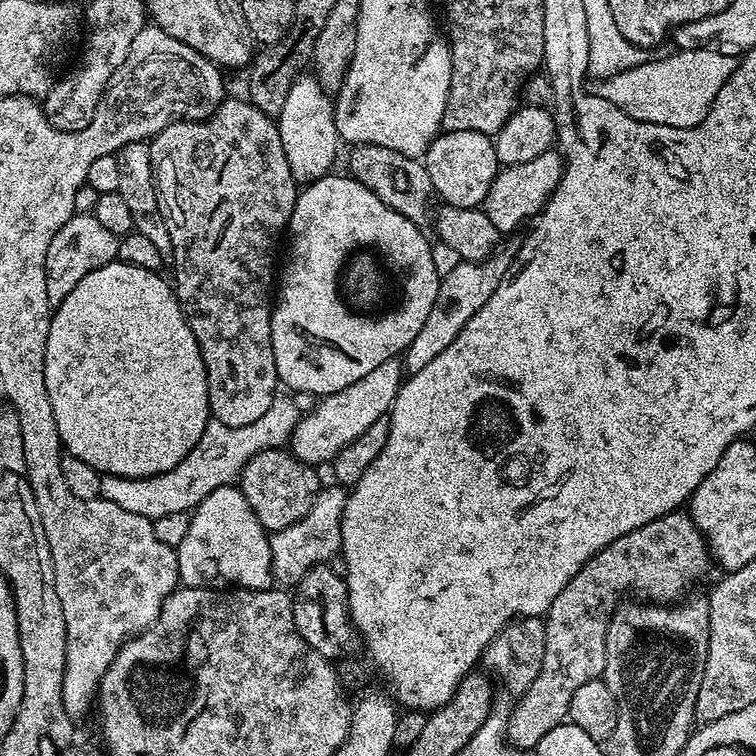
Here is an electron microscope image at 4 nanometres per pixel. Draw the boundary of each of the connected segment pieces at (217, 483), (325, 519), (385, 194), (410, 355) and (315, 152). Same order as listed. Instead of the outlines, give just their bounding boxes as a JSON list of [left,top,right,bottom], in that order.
[[174,398,301,494],[269,487,348,586],[348,144,433,225],[402,246,513,373],[278,74,342,186]]

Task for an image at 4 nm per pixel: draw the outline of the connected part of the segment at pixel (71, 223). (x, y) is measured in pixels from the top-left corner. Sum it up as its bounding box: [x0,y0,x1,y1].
[46,214,120,306]

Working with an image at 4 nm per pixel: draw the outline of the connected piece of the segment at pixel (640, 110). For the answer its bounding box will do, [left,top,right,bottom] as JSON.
[590,46,733,128]

